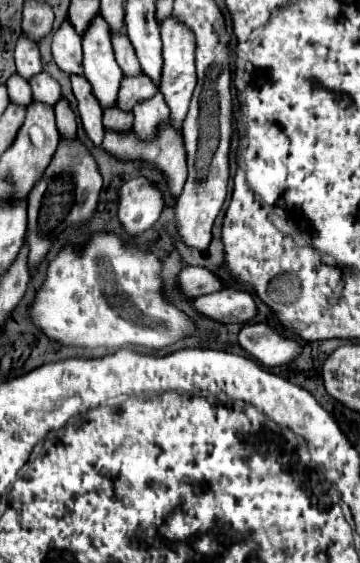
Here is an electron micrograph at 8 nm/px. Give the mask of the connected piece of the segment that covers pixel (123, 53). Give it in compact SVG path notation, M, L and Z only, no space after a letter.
M125 31L111 33L111 43L113 43L113 49L115 49L115 59L117 59L119 67L123 69L123 73L125 75L141 73L141 65L139 65L139 59L135 55L135 47L131 45L127 33Z

